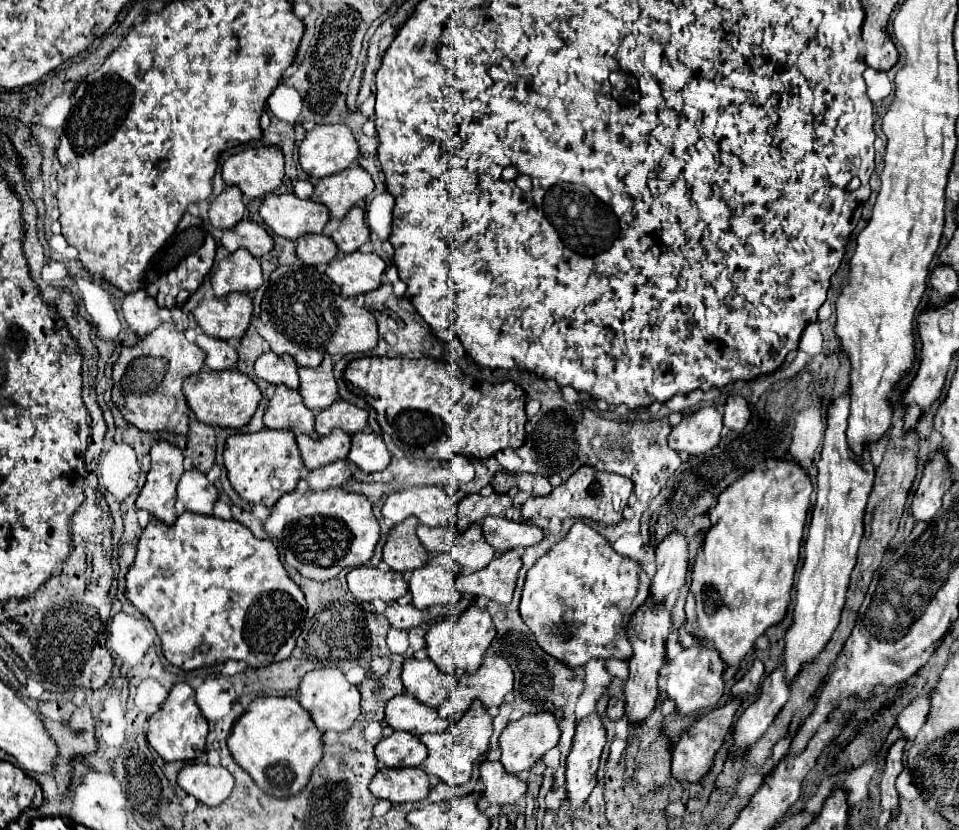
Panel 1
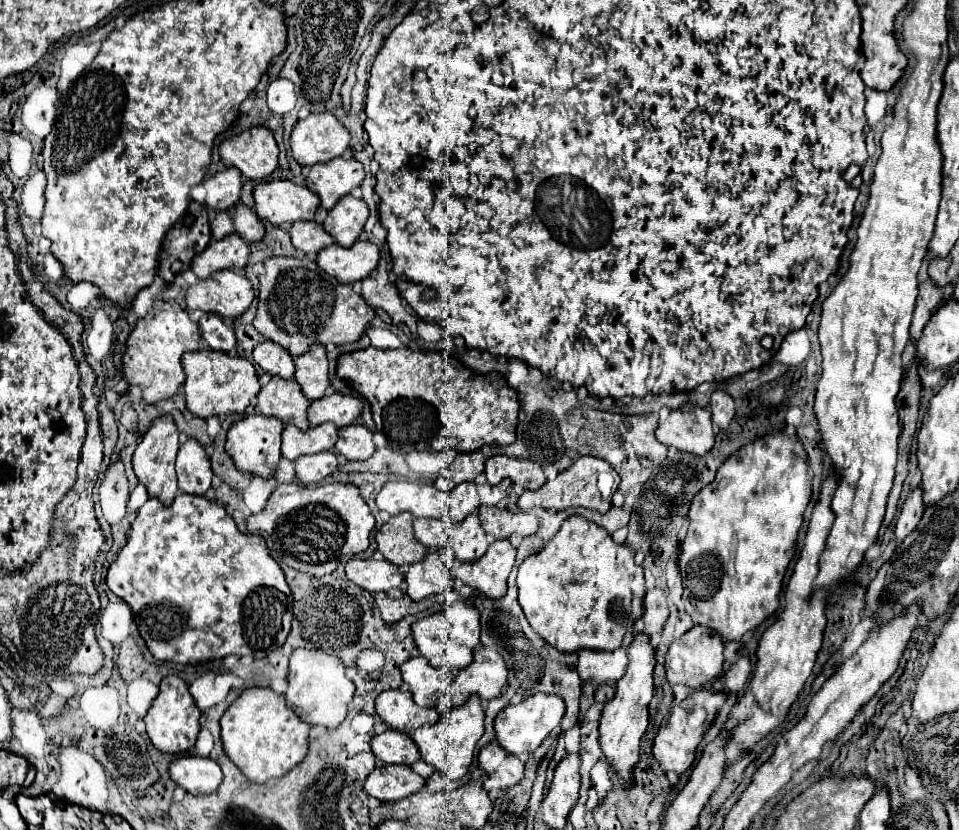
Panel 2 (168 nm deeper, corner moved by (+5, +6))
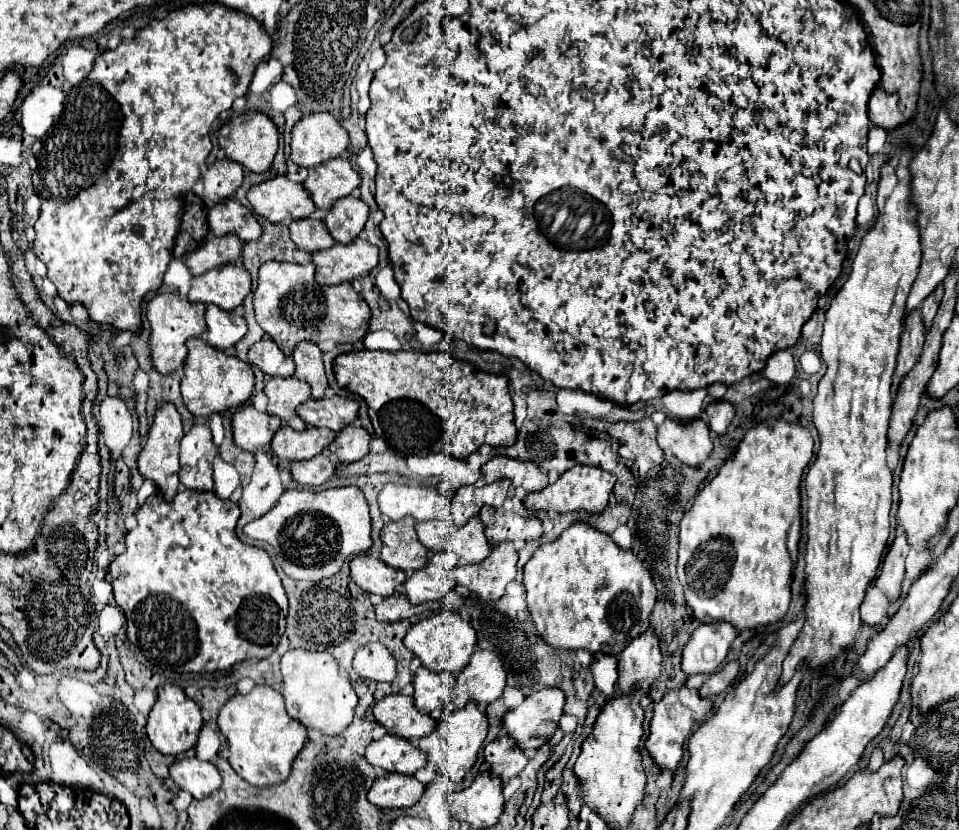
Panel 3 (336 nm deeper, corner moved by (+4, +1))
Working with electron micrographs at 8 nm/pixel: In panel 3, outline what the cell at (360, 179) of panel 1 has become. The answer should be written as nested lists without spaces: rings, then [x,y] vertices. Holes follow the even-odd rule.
[[[341,156],[309,168],[309,178],[303,182],[315,206],[325,210],[329,210],[335,200],[349,196],[359,184],[359,172],[355,172],[349,160]]]

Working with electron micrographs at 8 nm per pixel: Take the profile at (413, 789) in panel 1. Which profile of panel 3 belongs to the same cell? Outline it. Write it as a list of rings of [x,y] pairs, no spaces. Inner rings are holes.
[[[387,772],[377,778],[367,794],[369,802],[377,808],[409,808],[421,800],[425,784],[415,776],[403,776],[397,772]]]

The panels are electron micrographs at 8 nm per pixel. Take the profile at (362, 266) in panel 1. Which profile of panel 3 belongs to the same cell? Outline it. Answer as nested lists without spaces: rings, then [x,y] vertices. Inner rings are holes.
[[[355,238],[349,244],[335,242],[329,250],[313,254],[315,280],[319,284],[351,282],[377,266],[377,246]]]

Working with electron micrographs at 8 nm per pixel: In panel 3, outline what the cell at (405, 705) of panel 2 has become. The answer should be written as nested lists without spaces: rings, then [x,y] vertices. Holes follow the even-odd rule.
[[[391,694],[379,700],[373,708],[375,720],[387,728],[389,734],[401,736],[407,740],[423,738],[433,732],[435,720],[427,714],[421,714],[413,706],[411,696]]]

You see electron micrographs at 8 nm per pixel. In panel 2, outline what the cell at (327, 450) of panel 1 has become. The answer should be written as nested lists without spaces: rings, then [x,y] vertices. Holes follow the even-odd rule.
[[[322,423],[300,431],[294,425],[286,425],[282,431],[282,455],[296,461],[302,455],[316,455],[322,451],[332,451],[338,441],[338,427],[334,423]]]

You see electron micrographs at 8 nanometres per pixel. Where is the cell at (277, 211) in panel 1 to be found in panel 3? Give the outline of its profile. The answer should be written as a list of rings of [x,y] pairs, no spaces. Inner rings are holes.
[[[275,176],[251,186],[247,200],[259,216],[271,222],[287,224],[291,220],[307,218],[315,210],[315,204],[311,202],[307,190],[287,176]]]

